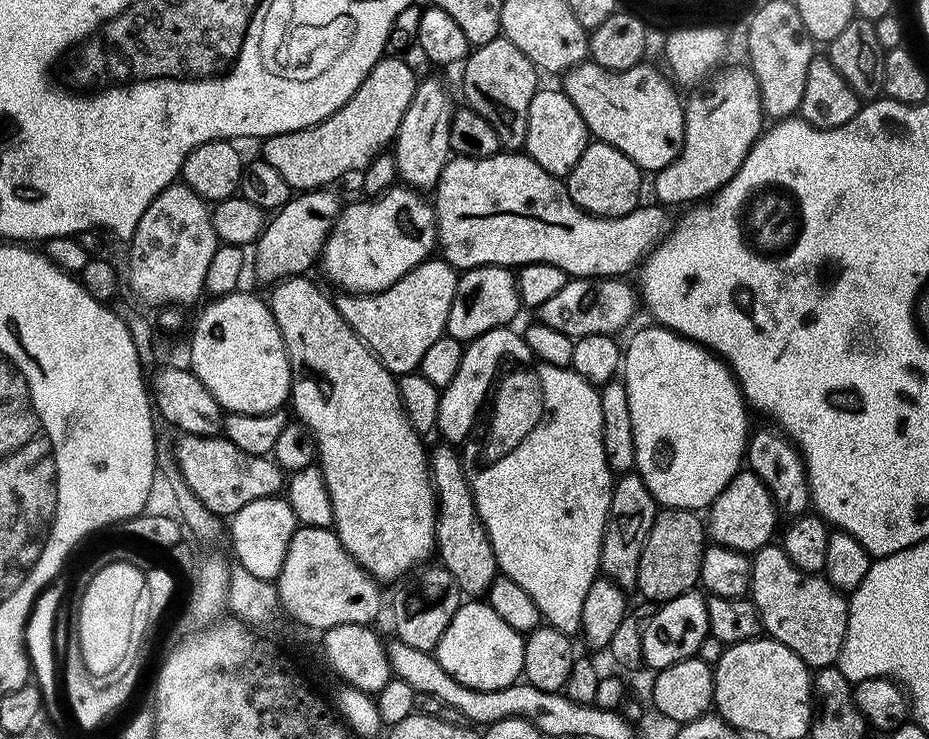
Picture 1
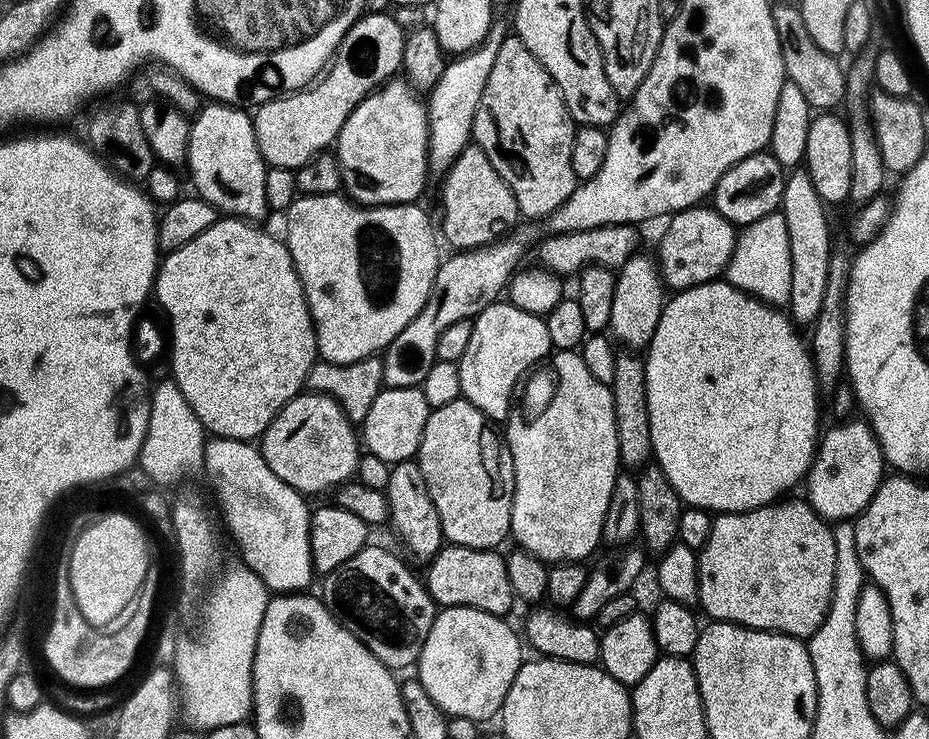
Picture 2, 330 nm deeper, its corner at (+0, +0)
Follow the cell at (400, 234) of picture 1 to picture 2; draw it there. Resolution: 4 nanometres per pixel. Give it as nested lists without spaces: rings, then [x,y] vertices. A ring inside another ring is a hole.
[[[500,22],[493,23],[488,37],[477,48],[459,53],[445,63],[442,78],[438,78],[438,82],[427,97],[428,171],[433,177],[443,178],[458,158],[458,154],[462,154],[462,150],[469,147],[474,114],[478,110],[482,90],[486,90],[486,78],[490,78],[490,66],[494,66],[494,57],[498,54],[498,46],[502,46],[505,35],[506,29]]]

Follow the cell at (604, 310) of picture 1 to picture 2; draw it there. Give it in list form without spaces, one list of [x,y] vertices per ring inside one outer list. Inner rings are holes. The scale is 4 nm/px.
[[[711,206],[683,208],[681,212],[675,213],[667,224],[668,229],[660,240],[658,267],[669,289],[683,290],[699,284],[709,284],[711,280],[719,280],[725,275],[735,250],[737,225],[722,218],[722,214],[718,214]]]

